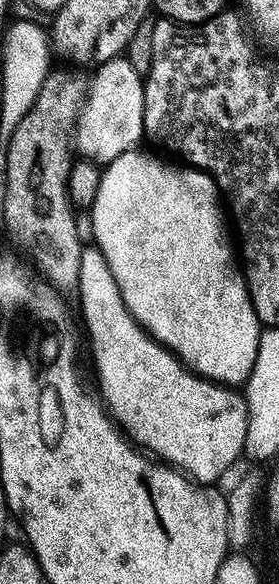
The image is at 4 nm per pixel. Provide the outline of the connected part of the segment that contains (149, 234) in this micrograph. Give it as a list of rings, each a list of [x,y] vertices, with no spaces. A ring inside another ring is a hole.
[[[143,149],[121,153],[121,157],[106,164],[99,176],[95,203],[89,208],[91,231],[95,234],[93,243],[105,257],[129,313],[148,335],[168,347],[202,379],[243,385],[257,361],[261,324],[237,262],[236,248],[235,251],[231,248],[231,239],[227,236],[228,220],[215,178],[203,169],[178,166],[162,163],[146,155]]]

